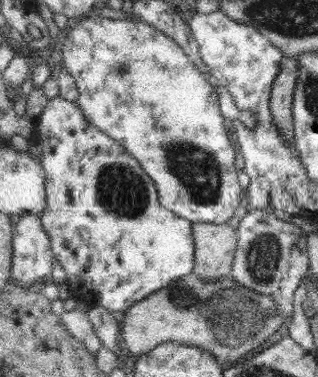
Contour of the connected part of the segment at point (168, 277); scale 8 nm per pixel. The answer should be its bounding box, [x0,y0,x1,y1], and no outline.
[36,95,195,313]

